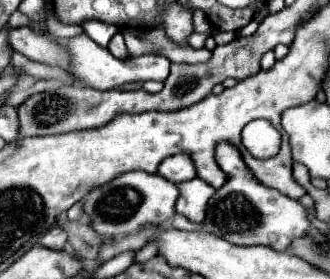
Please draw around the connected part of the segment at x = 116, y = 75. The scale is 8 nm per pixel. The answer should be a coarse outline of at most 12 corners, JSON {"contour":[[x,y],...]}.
{"contour":[[86,34],[58,40],[72,54],[68,70],[84,86],[112,90],[168,78],[170,60],[144,54],[128,60]]}

